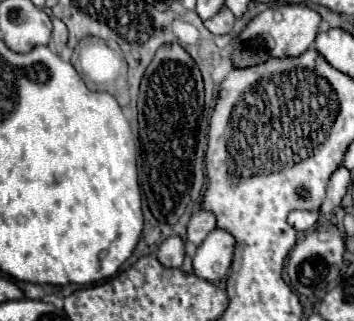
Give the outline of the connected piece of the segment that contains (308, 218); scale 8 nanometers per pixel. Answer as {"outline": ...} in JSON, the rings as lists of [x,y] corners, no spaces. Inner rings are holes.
{"outline":[[[292,211],[288,215],[288,223],[292,227],[296,227],[298,231],[308,231],[312,229],[320,219],[320,213],[318,211]]]}

